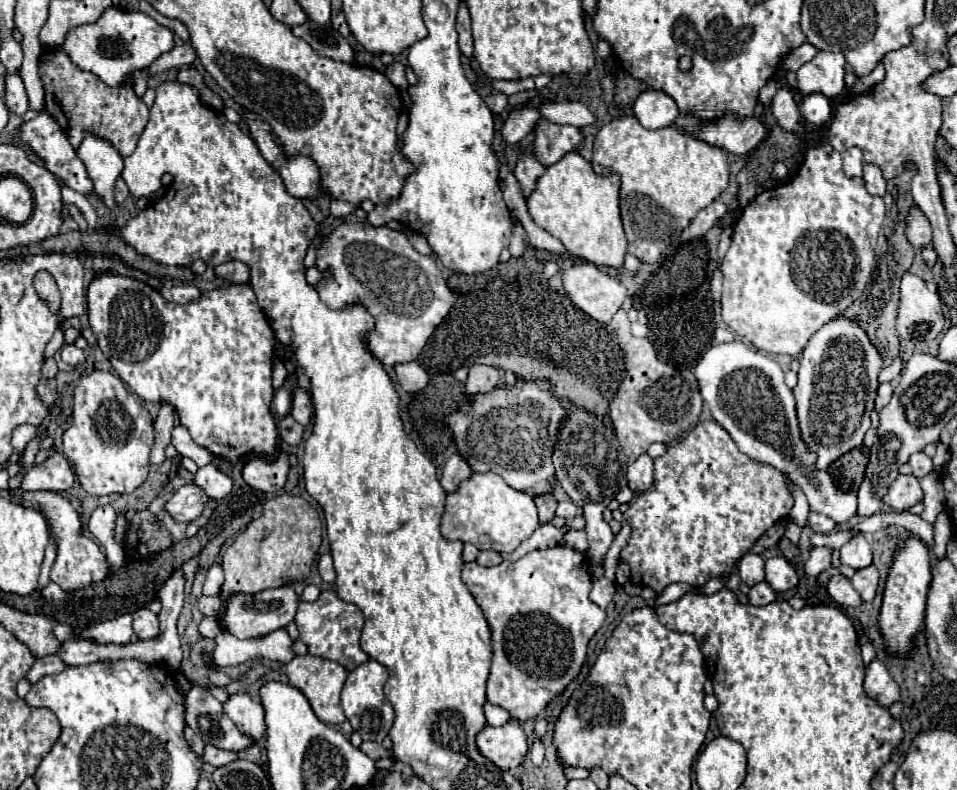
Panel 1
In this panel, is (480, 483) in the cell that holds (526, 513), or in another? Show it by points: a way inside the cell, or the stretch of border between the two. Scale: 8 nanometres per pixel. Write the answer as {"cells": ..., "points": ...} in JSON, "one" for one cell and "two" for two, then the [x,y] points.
{"cells":"one","points":[[499,501]]}

